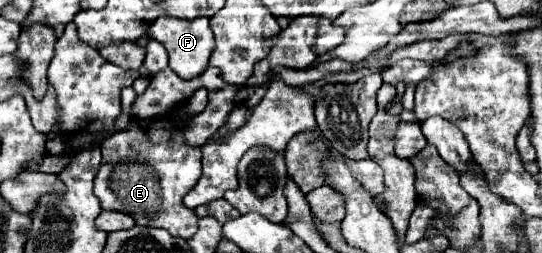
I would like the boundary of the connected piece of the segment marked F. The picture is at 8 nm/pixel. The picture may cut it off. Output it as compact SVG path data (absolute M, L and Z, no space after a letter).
M161 16L149 26L147 34L149 34L149 38L153 38L165 46L165 50L169 54L169 68L183 80L191 80L199 74L203 74L205 68L209 66L209 56L215 50L213 32L209 28L207 18L197 18L197 20L189 22L189 20L181 20L181 18Z

